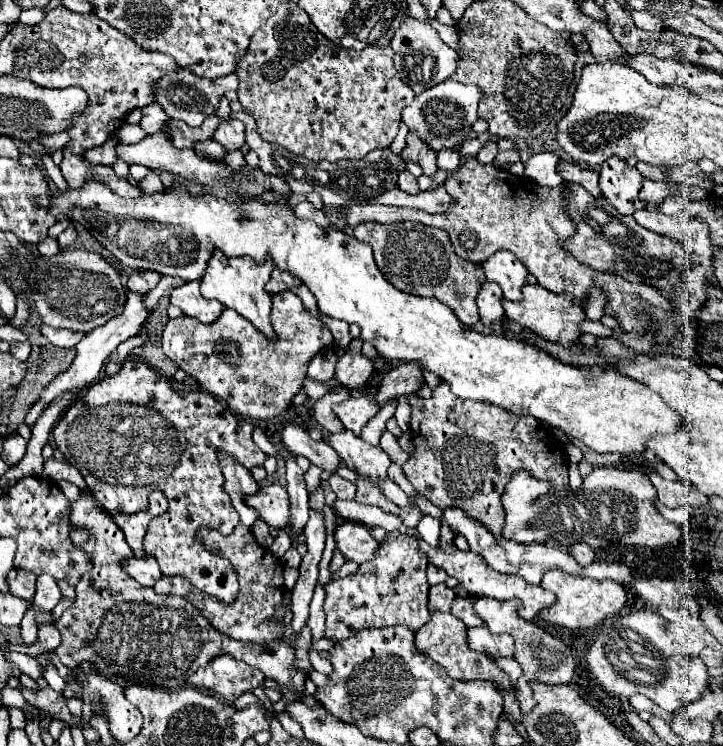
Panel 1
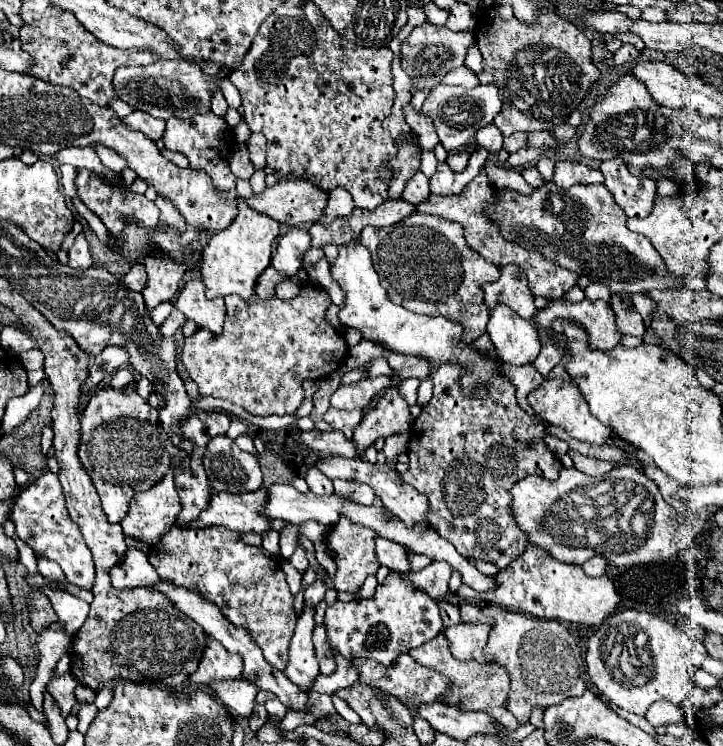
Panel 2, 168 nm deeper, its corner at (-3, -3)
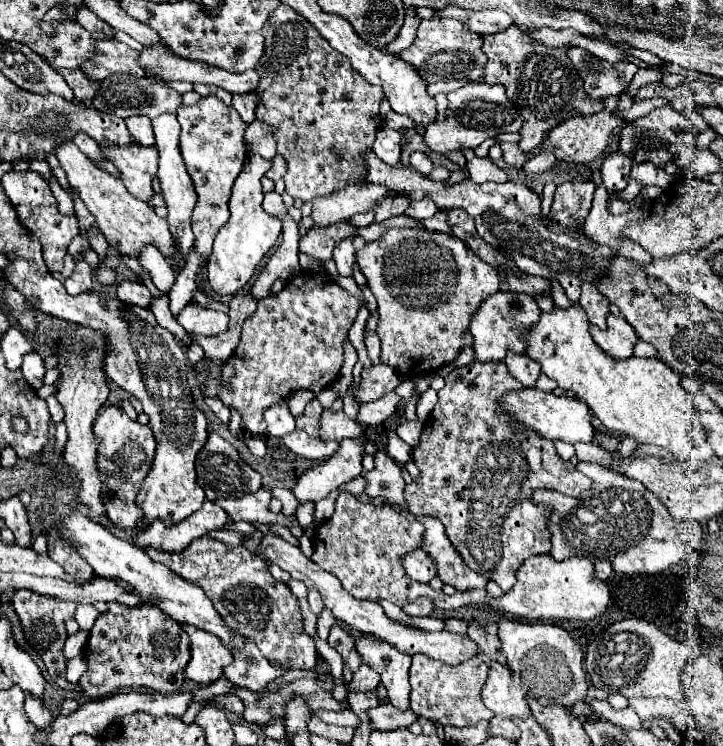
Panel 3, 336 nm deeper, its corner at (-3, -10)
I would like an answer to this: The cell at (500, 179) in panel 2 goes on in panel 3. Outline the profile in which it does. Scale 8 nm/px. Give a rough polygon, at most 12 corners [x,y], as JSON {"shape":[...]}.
{"shape":[[460,150],[470,178],[482,182],[504,182],[506,174],[490,160],[478,158],[474,150]]}

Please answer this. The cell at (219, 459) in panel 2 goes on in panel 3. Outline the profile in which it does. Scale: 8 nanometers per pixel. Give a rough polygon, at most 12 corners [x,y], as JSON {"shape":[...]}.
{"shape":[[216,432],[196,456],[208,500],[242,498],[262,486]]}

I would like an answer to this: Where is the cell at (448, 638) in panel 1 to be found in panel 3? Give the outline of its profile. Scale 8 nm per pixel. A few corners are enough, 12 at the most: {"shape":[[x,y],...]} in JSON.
{"shape":[[416,654],[410,708],[434,722],[490,720],[488,666]]}

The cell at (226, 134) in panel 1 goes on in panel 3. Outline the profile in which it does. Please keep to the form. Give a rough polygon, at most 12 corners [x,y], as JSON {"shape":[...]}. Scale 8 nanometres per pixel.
{"shape":[[282,156],[272,160],[268,178],[276,182],[286,174]]}

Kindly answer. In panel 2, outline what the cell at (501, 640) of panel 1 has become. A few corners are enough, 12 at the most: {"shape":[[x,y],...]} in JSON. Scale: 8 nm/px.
{"shape":[[492,625],[446,627],[456,659],[486,663]]}

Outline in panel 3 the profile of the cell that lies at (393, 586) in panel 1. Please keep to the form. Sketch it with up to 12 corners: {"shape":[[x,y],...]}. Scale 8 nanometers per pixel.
{"shape":[[362,634],[356,648],[382,676],[386,702],[410,708],[410,656]]}

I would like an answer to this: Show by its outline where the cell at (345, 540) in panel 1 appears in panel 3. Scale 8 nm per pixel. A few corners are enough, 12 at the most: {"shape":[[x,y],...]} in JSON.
{"shape":[[414,550],[404,558],[404,570],[416,582],[436,578],[436,562]]}

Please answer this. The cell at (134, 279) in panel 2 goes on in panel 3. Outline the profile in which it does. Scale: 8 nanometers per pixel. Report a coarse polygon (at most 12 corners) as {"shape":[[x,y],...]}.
{"shape":[[120,282],[118,298],[132,306],[150,306],[150,292],[138,282]]}

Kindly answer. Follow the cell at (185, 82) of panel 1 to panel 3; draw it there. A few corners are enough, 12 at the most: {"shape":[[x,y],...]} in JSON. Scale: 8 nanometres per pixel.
{"shape":[[112,74],[90,106],[120,118],[158,118],[182,98],[164,82]]}

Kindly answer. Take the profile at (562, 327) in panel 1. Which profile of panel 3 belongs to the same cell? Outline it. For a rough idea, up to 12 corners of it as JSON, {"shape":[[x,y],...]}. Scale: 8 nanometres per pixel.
{"shape":[[608,314],[608,330],[590,326],[594,342],[612,358],[634,354],[636,332]]}

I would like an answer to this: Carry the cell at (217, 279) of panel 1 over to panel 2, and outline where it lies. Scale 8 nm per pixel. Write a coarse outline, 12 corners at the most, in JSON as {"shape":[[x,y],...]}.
{"shape":[[238,199],[204,249],[208,299],[256,295],[278,223]]}

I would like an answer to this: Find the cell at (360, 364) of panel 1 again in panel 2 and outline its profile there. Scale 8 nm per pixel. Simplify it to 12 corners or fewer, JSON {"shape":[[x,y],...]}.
{"shape":[[366,377],[340,385],[330,405],[366,409],[390,387],[390,377]]}

